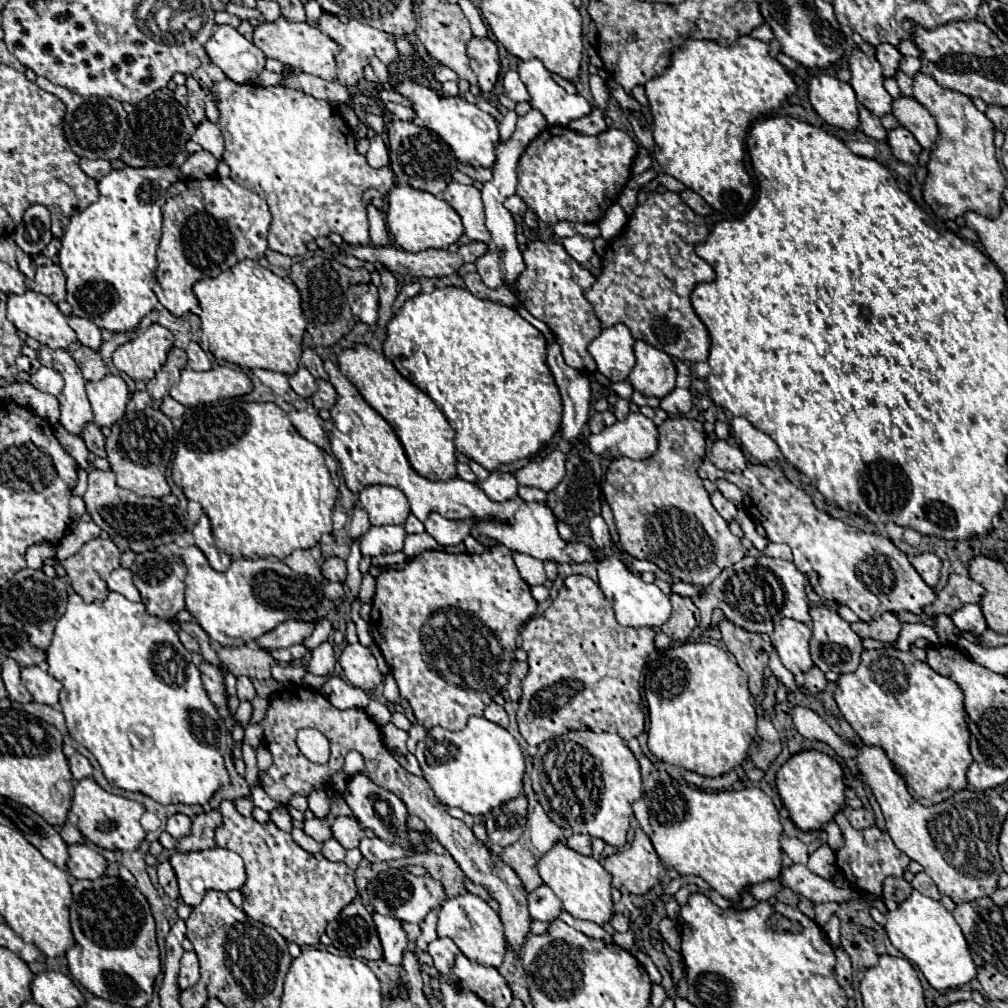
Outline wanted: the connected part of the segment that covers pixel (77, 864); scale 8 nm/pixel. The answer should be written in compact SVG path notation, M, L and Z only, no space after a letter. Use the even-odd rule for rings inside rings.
M76 844L70 846L70 860L68 860L68 870L74 878L82 880L98 880L106 874L106 860L102 854L98 854L94 848L84 846L84 844Z

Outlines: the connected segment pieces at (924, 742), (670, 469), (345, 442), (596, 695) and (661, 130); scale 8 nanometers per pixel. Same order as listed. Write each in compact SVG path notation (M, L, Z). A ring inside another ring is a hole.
M882 648L864 650L858 670L852 674L842 674L836 684L838 688L834 692L834 700L842 716L848 720L864 744L880 746L886 752L898 774L904 778L914 800L930 806L966 788L966 770L972 762L972 754L968 750L970 732L966 726L964 694L954 680L934 672L926 662L916 660L910 652Z
M678 416L660 424L658 432L660 444L652 458L640 462L630 458L612 460L602 492L614 512L624 552L638 560L654 562L660 570L682 582L694 584L706 594L718 572L742 560L746 550L740 544L740 538L730 532L728 522L714 510L710 494L696 474L696 468L706 454L702 424ZM628 484L636 490L634 494L628 494Z
M330 360L324 362L324 370L328 372L328 382L334 386L338 400L332 406L330 414L332 420L336 414L346 412L354 426L348 432L340 432L336 426L330 430L330 444L334 456L340 460L340 468L346 480L346 486L358 494L366 486L382 484L382 486L394 486L400 488L408 502L410 510L418 520L426 520L430 512L438 512L448 520L474 520L472 524L472 536L488 536L496 542L504 544L512 552L522 552L528 556L534 556L538 560L552 560L560 564L582 564L582 562L596 562L604 556L596 552L582 542L566 542L560 538L556 530L556 516L550 512L546 504L540 502L524 502L520 498L512 498L506 502L492 502L478 484L466 482L462 478L450 478L450 480L428 480L420 476L408 462L408 456L394 432L394 428L360 396L358 388L338 370L336 364Z
M582 574L568 576L550 608L524 626L522 648L528 654L530 666L522 682L522 698L516 714L522 738L554 738L570 730L592 730L596 734L614 732L630 740L644 730L640 676L648 656L654 652L654 630L620 626L596 582Z
M742 36L738 38L734 44L730 46L720 46L718 42L700 42L700 40L686 40L682 46L678 46L676 50L672 50L672 58L670 58L670 66L656 78L648 80L644 84L644 90L646 90L646 96L648 96L648 102L650 102L650 112L652 112L652 134L654 134L654 142L656 142L656 162L660 164L660 168L664 170L664 174L680 180L686 188L694 190L696 194L700 194L714 210L722 212L724 216L732 216L732 218L742 218L746 216L748 210L728 210L730 208L730 194L732 194L732 208L736 206L748 206L754 198L754 186L750 184L750 176L746 172L746 166L744 166L744 136L746 136L746 128L756 120L760 118L762 114L766 112L772 112L776 110L788 96L792 96L796 92L796 84L794 80L790 78L790 74L786 72L786 68L782 64L778 64L770 54L768 54L768 44L760 42L760 40L754 40L750 36Z

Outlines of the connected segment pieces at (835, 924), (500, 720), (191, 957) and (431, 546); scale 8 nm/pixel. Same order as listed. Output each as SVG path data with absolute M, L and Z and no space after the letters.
M834 914L826 924L824 924L824 928L822 928L824 932L826 932L826 936L828 936L828 942L834 946L834 944L840 944L840 922L838 922L838 916Z
M492 702L490 706L486 706L484 718L488 718L490 722L494 722L494 724L498 724L498 726L502 726L502 728L508 728L508 714L506 714L506 710L504 710L500 704L496 704L496 702Z
M184 952L180 960L180 972L178 972L178 986L180 990L186 990L198 982L198 958L194 952Z
M426 532L422 534L408 534L406 536L406 542L404 542L404 552L412 558L412 556L418 556L426 550L440 550L442 546Z

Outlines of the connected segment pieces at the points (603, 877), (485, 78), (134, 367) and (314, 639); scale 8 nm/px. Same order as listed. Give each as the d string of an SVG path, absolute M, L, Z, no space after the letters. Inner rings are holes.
M556 842L540 860L538 872L546 886L554 890L554 894L562 900L566 912L580 920L592 920L596 924L604 924L612 918L612 898L610 898L610 882L612 876L602 868L602 864L592 856L582 856L576 850L568 848L564 842Z
M472 38L468 42L468 58L470 68L478 76L478 86L484 94L488 94L500 72L500 60L498 60L498 48L490 38Z
M152 324L138 332L130 342L116 348L112 354L114 366L126 372L132 380L152 380L156 370L166 362L174 336L168 328Z
M324 620L322 624L316 624L316 628L314 628L314 632L302 642L306 648L316 648L318 644L322 644L322 642L326 642L328 640L328 636L330 636L330 622L328 620Z

